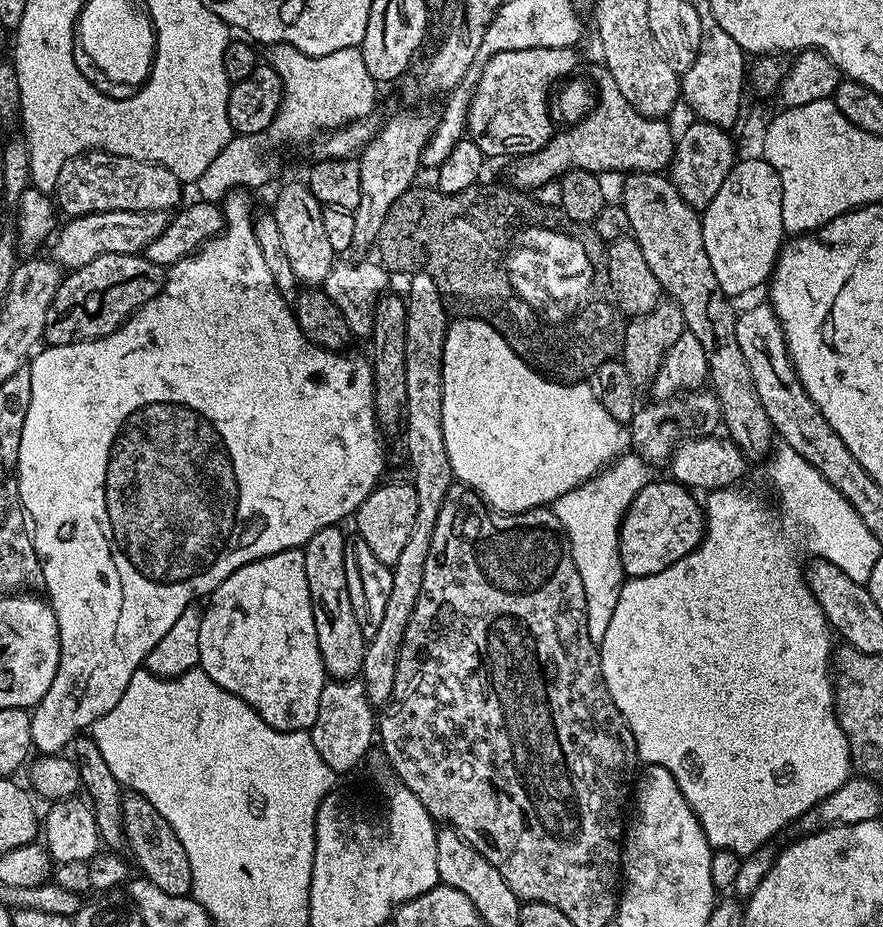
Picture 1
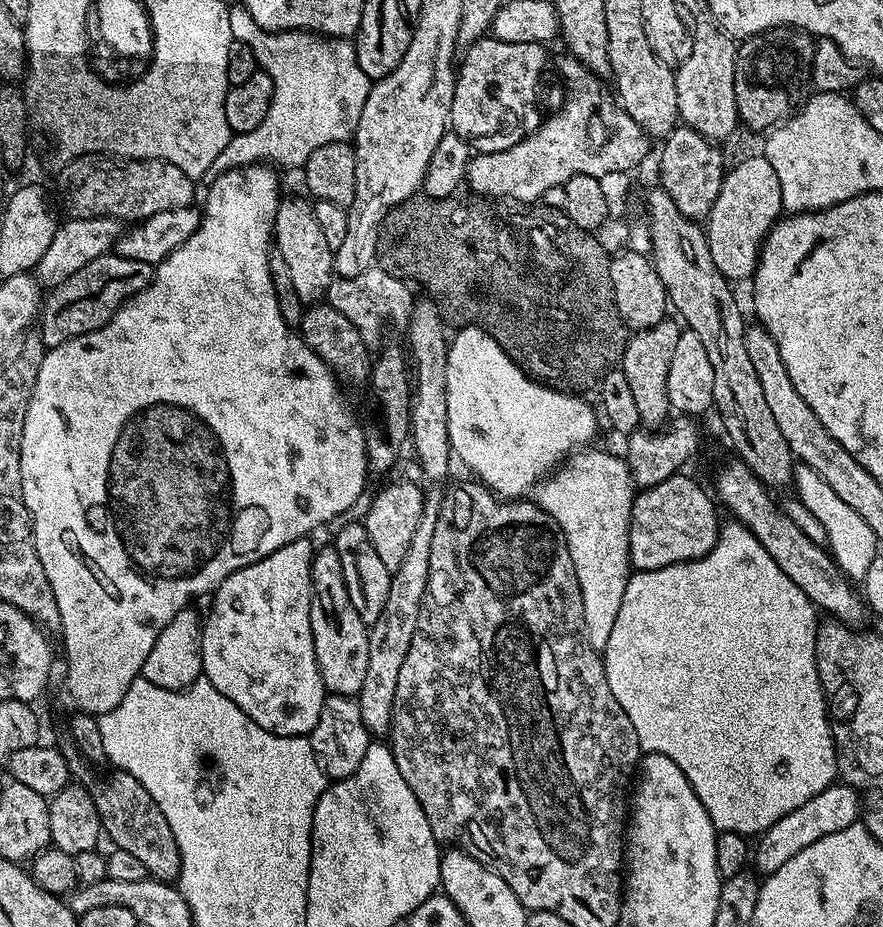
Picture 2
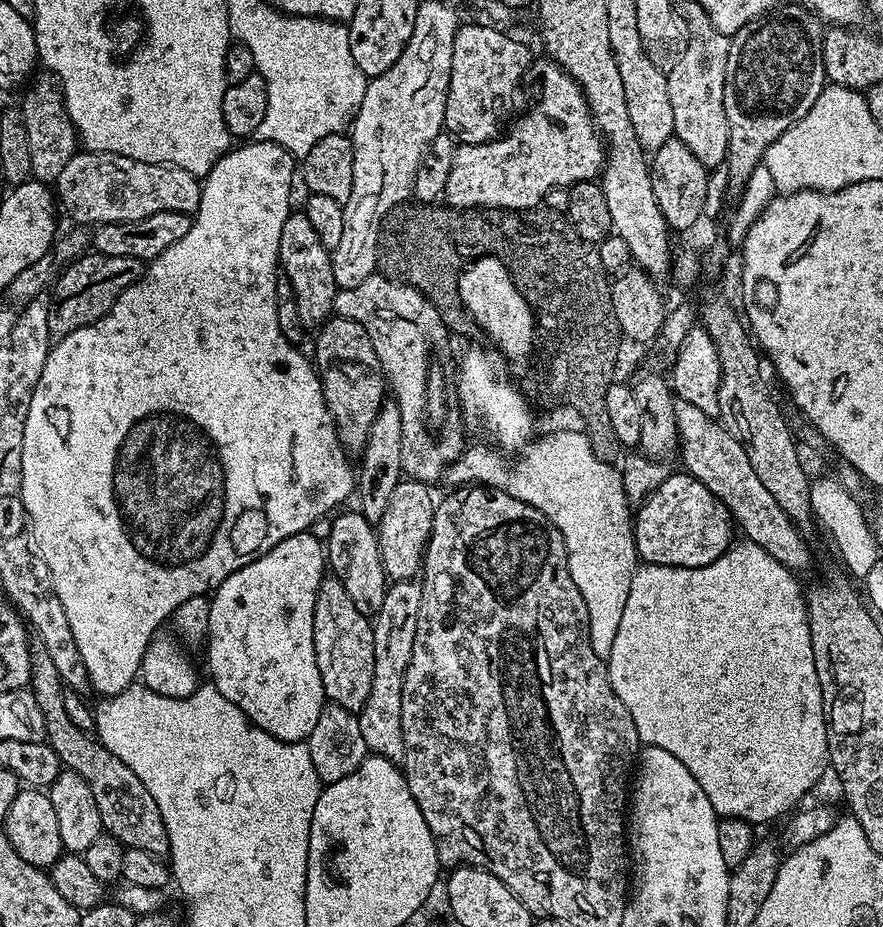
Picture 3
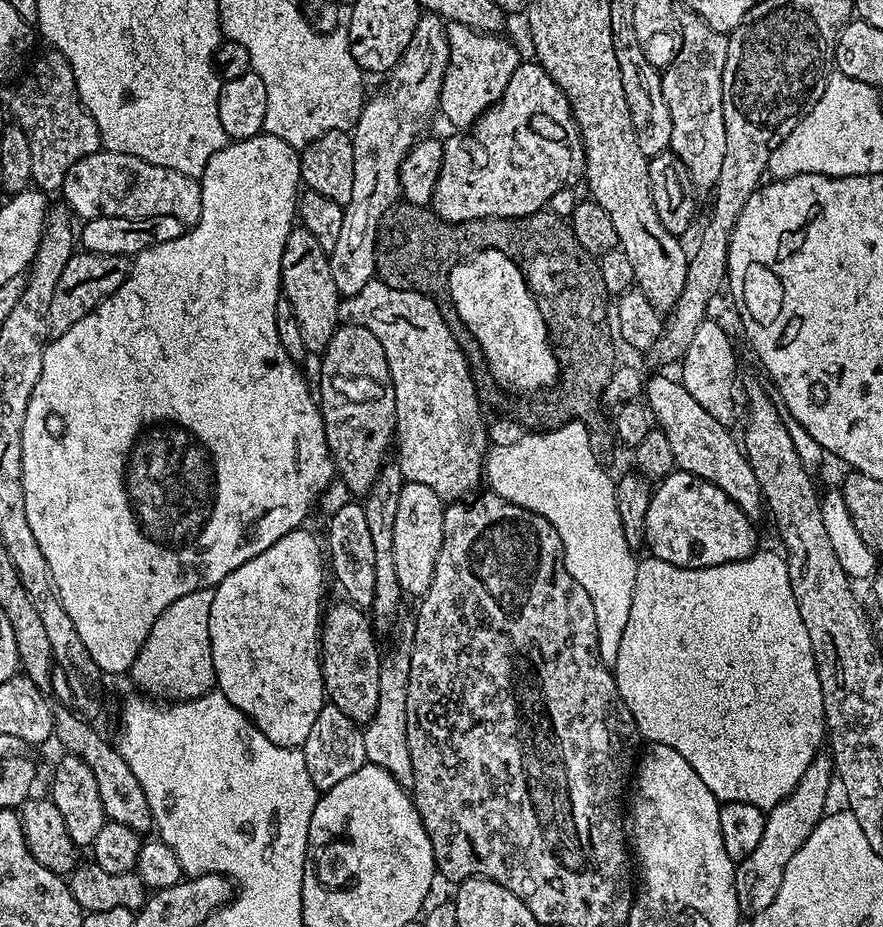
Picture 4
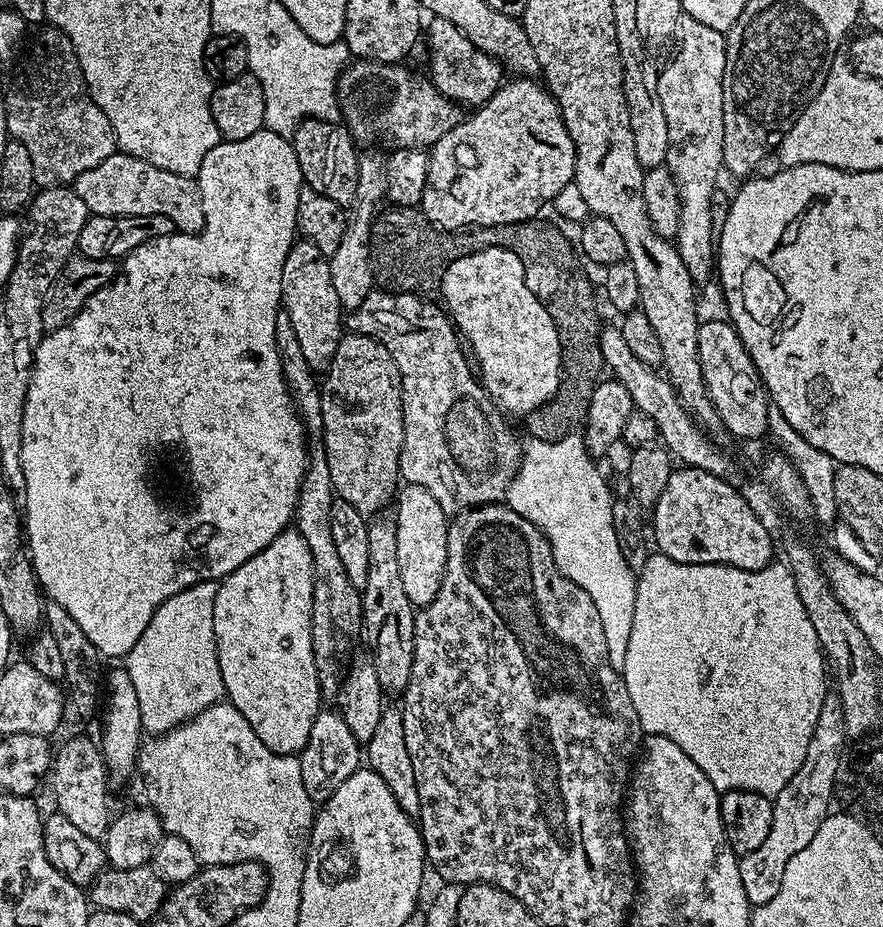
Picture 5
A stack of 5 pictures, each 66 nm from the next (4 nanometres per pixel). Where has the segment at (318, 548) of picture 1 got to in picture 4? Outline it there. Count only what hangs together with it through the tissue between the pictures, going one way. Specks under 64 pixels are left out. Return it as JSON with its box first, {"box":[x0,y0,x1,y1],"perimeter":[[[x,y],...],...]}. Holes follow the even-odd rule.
{"box":[320,602,382,726],"perimeter":[[[341,602],[323,609],[320,626],[320,669],[324,675],[324,695],[330,704],[337,707],[358,724],[363,726],[370,718],[374,718],[374,710],[378,710],[378,670],[382,648],[376,645],[378,639],[372,621],[366,615],[365,609],[355,608],[353,604]]]}

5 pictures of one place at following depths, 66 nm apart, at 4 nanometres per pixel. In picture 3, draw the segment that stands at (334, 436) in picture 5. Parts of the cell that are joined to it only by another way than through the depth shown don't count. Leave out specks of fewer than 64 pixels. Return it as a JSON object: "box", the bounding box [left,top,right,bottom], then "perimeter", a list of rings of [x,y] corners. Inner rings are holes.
{"box":[314,314,386,453],"perimeter":[[[335,314],[329,315],[328,319],[319,325],[317,332],[320,333],[316,336],[314,367],[320,376],[324,401],[330,410],[332,421],[336,424],[340,445],[349,453],[363,453],[364,443],[370,434],[370,426],[374,426],[374,418],[386,399],[384,371],[378,362],[378,354],[374,354],[374,342],[370,342],[370,334],[366,334],[366,330],[362,330],[362,326],[358,326],[358,322]]]}

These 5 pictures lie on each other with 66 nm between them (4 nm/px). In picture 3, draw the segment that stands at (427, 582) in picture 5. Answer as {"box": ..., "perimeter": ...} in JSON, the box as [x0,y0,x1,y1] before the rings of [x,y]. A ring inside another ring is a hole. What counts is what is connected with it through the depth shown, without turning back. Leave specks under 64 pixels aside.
{"box":[380,479,437,581],"perimeter":[[[401,479],[400,484],[394,486],[394,495],[390,497],[390,506],[386,506],[386,514],[380,516],[380,557],[384,575],[389,581],[411,580],[421,571],[437,505],[428,488],[431,487],[423,480]]]}

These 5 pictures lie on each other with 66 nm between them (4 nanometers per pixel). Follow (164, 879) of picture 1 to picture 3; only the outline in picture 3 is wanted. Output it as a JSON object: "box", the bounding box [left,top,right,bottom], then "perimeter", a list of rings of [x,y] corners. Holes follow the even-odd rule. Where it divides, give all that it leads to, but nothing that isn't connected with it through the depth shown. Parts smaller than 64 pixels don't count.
{"box":[30,642,169,858],"perimeter":[[[38,642],[31,645],[32,649],[32,679],[30,691],[44,723],[44,740],[58,754],[61,765],[69,772],[76,772],[86,778],[86,786],[90,786],[90,794],[94,794],[94,803],[98,806],[98,814],[102,818],[102,829],[105,833],[123,845],[124,848],[146,850],[150,854],[164,858],[169,855],[168,835],[162,822],[162,814],[158,814],[158,802],[154,802],[150,790],[110,750],[106,750],[95,735],[78,730],[74,722],[70,722],[66,714],[66,706],[62,703],[65,686],[50,659],[50,654],[44,652],[44,647]]]}

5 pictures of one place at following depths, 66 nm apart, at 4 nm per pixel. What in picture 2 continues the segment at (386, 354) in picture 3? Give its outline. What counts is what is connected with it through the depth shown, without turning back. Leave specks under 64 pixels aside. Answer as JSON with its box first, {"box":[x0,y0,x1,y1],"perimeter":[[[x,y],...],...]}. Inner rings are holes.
{"box":[326,266,414,346],"perimeter":[[[373,266],[355,278],[342,276],[333,279],[328,288],[326,303],[334,306],[334,310],[340,311],[349,322],[354,322],[358,334],[362,334],[364,341],[372,346],[381,339],[380,331],[383,330],[387,320],[404,322],[411,316],[414,303],[411,290],[413,291],[403,280],[391,276],[379,266]]]}

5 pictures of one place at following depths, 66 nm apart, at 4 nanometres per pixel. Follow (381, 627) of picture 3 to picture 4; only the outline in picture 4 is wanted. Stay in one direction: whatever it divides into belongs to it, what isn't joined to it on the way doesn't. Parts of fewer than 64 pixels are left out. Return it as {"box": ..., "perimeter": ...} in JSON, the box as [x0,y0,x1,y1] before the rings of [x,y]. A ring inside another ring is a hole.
{"box":[362,642,414,790],"perimeter":[[[404,642],[381,655],[378,670],[378,710],[374,710],[374,718],[370,718],[362,728],[367,763],[386,770],[386,774],[390,774],[394,782],[409,790],[414,786],[414,762],[410,762],[410,742],[406,742],[406,698],[411,653],[411,643]]]}

